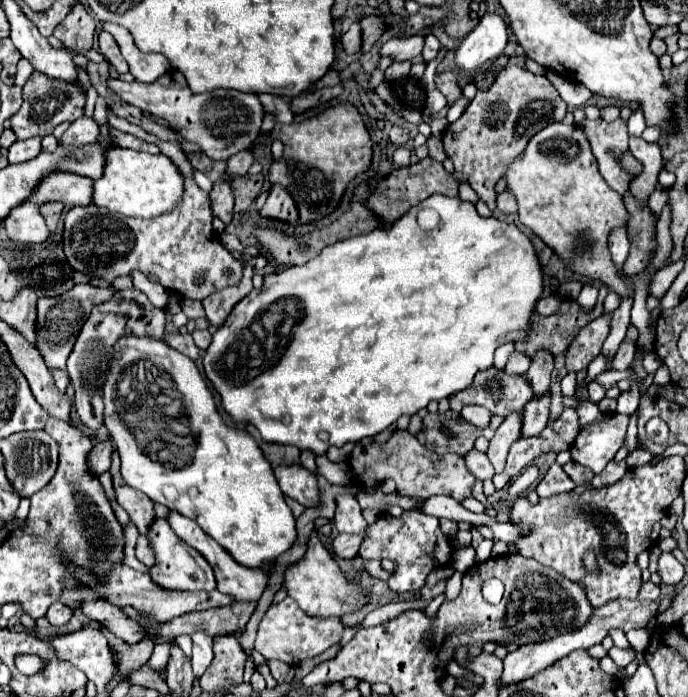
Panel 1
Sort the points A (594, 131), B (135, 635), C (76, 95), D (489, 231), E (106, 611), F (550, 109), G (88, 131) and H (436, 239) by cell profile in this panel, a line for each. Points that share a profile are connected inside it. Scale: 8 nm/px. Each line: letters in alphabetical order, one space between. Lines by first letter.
A
B E
C
D H
F
G

